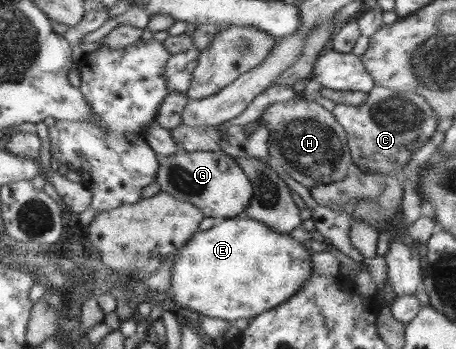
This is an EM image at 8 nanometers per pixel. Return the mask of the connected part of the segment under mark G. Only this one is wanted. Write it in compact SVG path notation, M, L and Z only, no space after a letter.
M221 150L182 152L170 156L158 154L158 162L160 168L156 171L154 183L160 187L160 193L190 202L205 218L236 218L248 208L252 200L253 185L250 185L250 181L246 179L244 171L238 167L234 158Z

